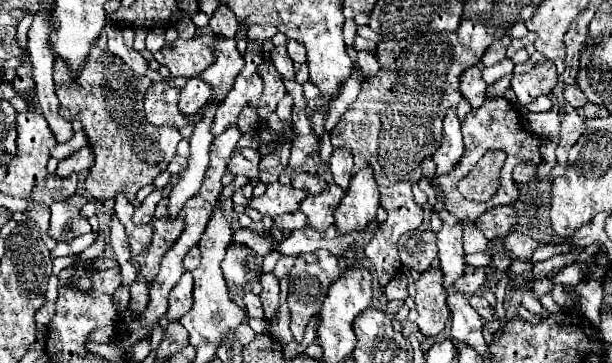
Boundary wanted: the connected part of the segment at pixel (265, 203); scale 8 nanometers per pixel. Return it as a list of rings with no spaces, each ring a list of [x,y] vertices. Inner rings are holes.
[[[271,183],[267,185],[267,193],[263,197],[253,197],[249,206],[261,211],[263,215],[277,217],[281,213],[293,213],[299,209],[299,203],[303,197],[309,195],[305,189],[295,189],[293,185],[281,185],[281,183]]]

